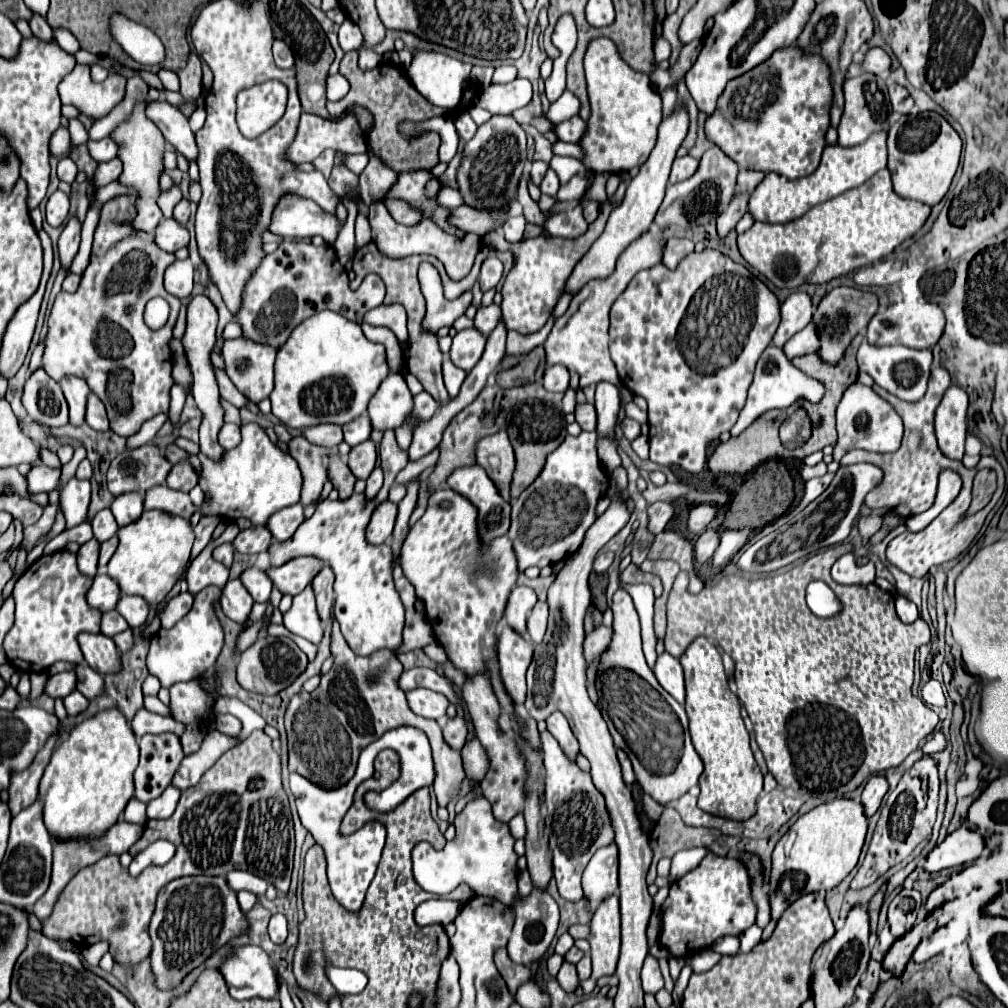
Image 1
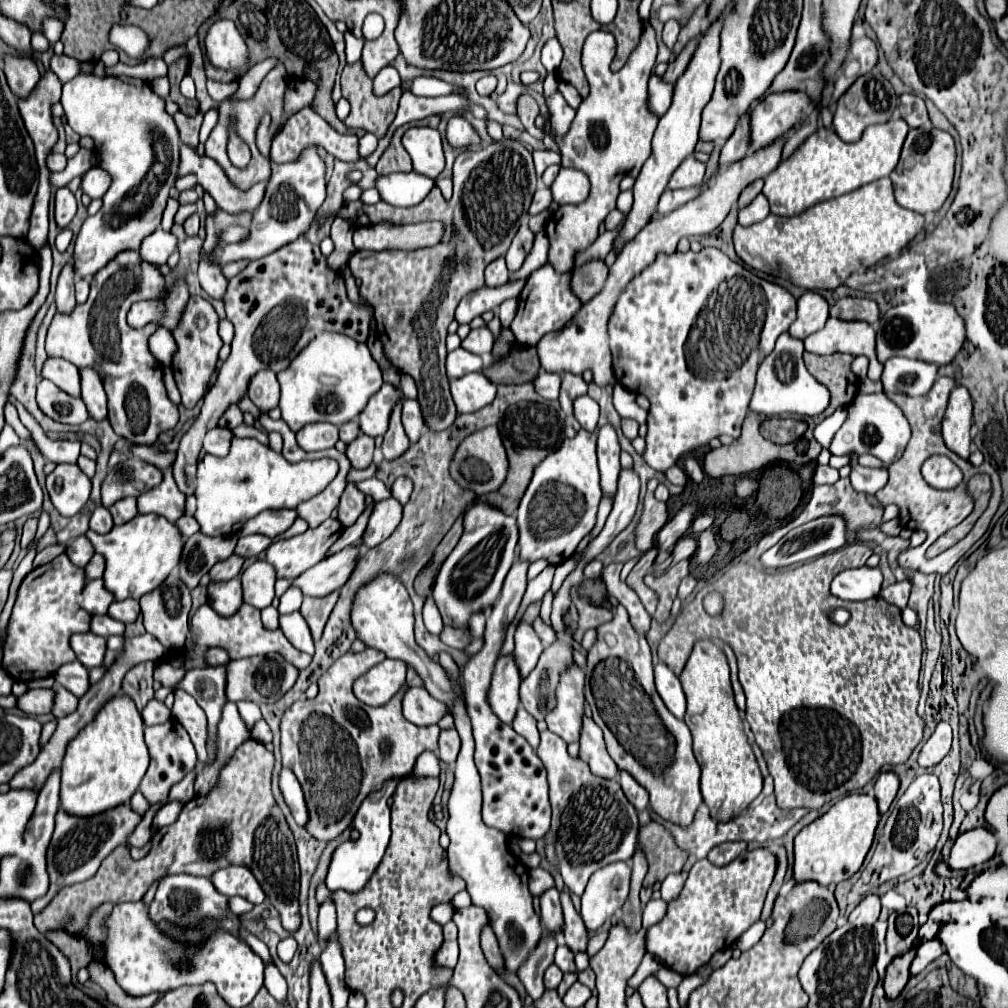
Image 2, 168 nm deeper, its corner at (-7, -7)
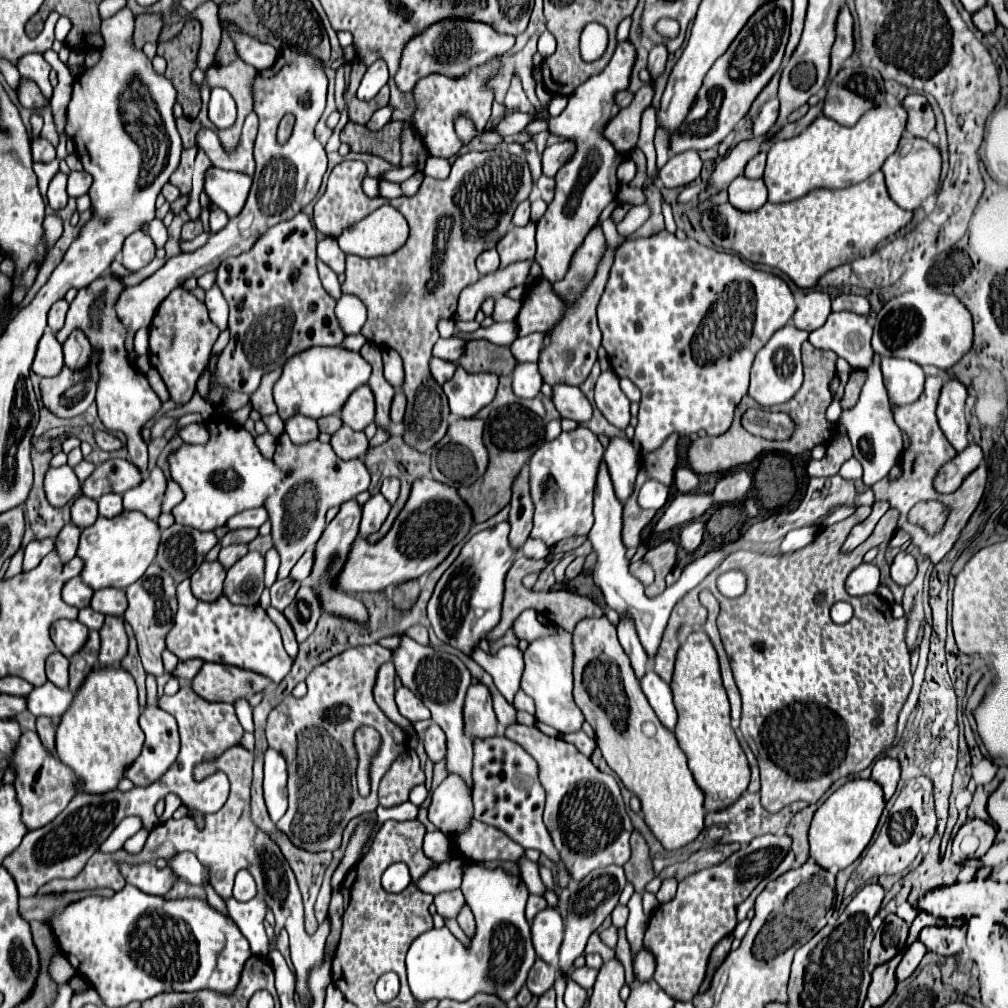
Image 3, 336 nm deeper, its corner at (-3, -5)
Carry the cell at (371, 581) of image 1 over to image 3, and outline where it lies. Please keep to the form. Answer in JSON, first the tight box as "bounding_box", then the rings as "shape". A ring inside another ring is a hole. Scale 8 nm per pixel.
{"bounding_box":[393,635,473,791],"shape":[[[407,635],[401,637],[401,645],[393,651],[393,665],[403,687],[411,689],[425,703],[425,707],[431,711],[433,721],[443,729],[447,737],[447,755],[445,755],[447,773],[459,775],[471,791],[473,789],[473,779],[471,779],[473,745],[471,745],[471,739],[463,735],[463,695],[467,693],[467,687],[471,685],[469,669],[455,653],[441,649],[441,655],[437,659],[437,653],[433,649],[419,645]]]}

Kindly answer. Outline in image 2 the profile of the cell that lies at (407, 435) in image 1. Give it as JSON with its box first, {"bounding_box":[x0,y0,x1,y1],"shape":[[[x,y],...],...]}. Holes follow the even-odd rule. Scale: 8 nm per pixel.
{"bounding_box":[403,399,427,443],"shape":[[[417,399],[403,401],[403,427],[411,443],[417,443],[421,433],[427,429],[427,423],[425,423],[425,417]]]}

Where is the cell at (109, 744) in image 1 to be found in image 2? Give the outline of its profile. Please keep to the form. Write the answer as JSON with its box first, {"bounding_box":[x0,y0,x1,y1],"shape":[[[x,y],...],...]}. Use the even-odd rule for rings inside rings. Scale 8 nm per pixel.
{"bounding_box":[61,697,147,817],"shape":[[[113,697],[97,717],[69,743],[61,765],[61,809],[75,817],[91,817],[115,809],[137,791],[147,765],[147,745],[143,741],[143,719],[129,697]]]}

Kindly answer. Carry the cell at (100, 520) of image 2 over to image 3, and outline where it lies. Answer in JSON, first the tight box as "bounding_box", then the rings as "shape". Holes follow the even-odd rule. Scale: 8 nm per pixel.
{"bounding_box":[71,495,99,529],"shape":[[[79,495],[73,501],[73,505],[71,505],[71,521],[77,527],[81,527],[81,529],[89,527],[91,523],[95,523],[97,517],[99,517],[99,513],[97,513],[97,501],[87,499],[85,495]]]}

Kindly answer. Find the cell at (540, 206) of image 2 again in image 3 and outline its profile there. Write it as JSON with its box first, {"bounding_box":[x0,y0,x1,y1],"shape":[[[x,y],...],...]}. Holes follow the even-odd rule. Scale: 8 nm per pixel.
{"bounding_box":[513,201,529,227],"shape":[[[523,201],[517,205],[515,213],[513,213],[513,225],[523,227],[529,223],[529,201]]]}

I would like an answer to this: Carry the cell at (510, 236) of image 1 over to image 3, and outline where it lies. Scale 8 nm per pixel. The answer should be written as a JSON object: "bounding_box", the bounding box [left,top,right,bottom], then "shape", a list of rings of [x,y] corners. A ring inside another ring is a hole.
{"bounding_box":[497,221,535,267],"shape":[[[529,221],[527,227],[511,227],[507,235],[497,243],[501,257],[501,267],[509,263],[533,259],[535,257],[535,223]]]}

